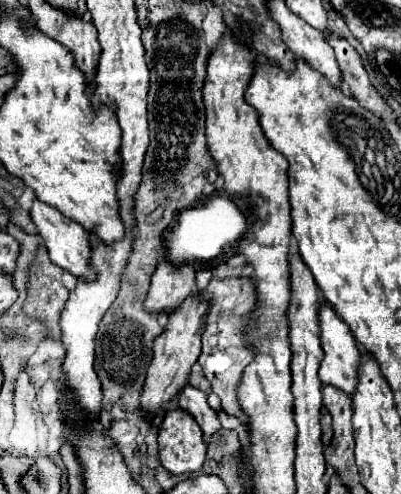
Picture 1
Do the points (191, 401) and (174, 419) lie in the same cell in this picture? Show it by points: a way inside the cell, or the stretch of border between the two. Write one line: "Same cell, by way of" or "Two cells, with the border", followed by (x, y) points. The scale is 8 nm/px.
Two cells, with the border (176, 405), (189, 412), (195, 418), (197, 424), (201, 427), (204, 439), (207, 441)

